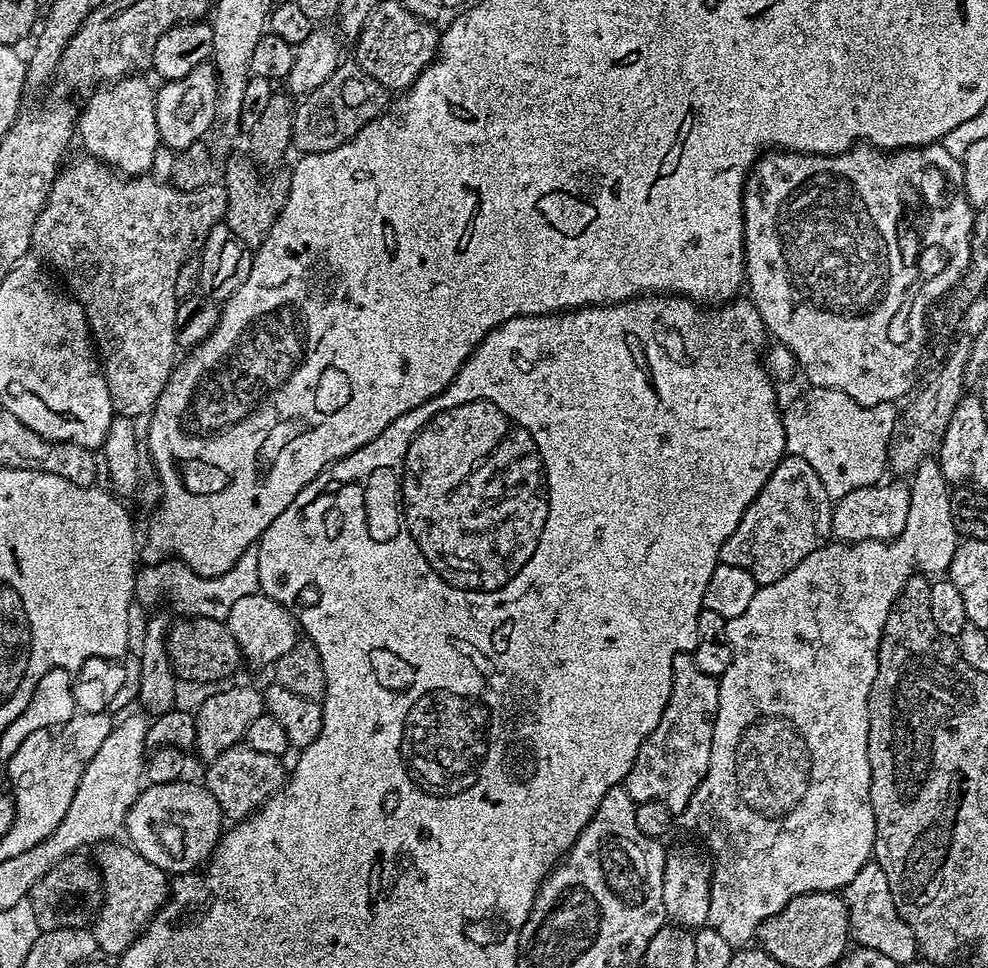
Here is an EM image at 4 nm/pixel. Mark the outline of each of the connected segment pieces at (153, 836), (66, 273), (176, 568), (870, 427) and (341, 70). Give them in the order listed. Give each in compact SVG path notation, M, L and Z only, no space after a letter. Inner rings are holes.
M188 783L145 787L135 806L129 810L126 821L131 847L140 852L146 862L154 862L154 866L169 874L197 871L212 855L222 835L218 802L214 802L203 783Z
M89 154L82 156L81 160L65 163L57 171L48 200L32 231L32 248L63 281L86 314L88 331L92 333L106 386L110 390L113 413L131 418L148 416L178 363L178 301L174 294L178 270L215 224L227 217L228 195L220 182L202 186L197 192L187 192L173 188L171 183L155 180L152 174L129 178Z
M255 547L248 548L230 570L212 577L198 575L175 557L161 560L164 561L160 564L152 564L149 567L143 565L137 569L134 598L139 605L141 603L144 606L152 606L164 599L169 608L180 618L204 617L225 621L230 606L260 589L258 554Z
M833 388L807 389L789 408L783 409L784 437L786 438L786 452L789 456L801 456L814 466L814 474L822 478L822 486L826 486L828 495L839 498L850 494L850 490L858 490L862 486L881 483L885 479L884 470L888 463L888 440L894 430L898 408L895 403L875 404L864 408L846 394Z
M355 62L341 63L339 68L295 105L292 114L292 148L300 154L325 152L342 146L374 118L378 118L390 103L389 89L384 88Z

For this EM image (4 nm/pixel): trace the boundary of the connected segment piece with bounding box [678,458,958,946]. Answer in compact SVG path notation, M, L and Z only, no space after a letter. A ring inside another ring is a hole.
M925 459L910 476L910 514L906 514L906 526L902 534L891 542L882 540L860 540L856 544L829 542L814 550L798 566L794 566L778 582L759 585L750 601L750 606L738 614L738 618L726 623L726 634L732 647L732 661L719 677L718 714L714 726L714 738L710 750L710 766L702 782L694 790L690 802L679 813L678 824L688 832L697 832L712 851L712 886L710 888L710 912L707 927L718 930L726 942L733 946L744 946L757 935L759 926L778 910L786 906L795 896L807 892L836 892L842 890L862 870L862 866L873 859L876 846L876 823L870 802L870 758L868 757L868 699L870 686L878 674L880 639L886 618L892 605L900 597L908 577L920 574L944 574L951 569L952 559L958 547L958 535L951 512L954 509L948 479L942 474L939 459Z

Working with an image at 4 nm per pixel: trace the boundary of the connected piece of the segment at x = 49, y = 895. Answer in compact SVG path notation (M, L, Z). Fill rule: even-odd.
M84 854L63 856L47 874L38 878L30 899L34 906L34 918L38 918L41 932L86 928L96 919L96 913L100 910L100 903L104 900L104 884L89 857L87 860Z

